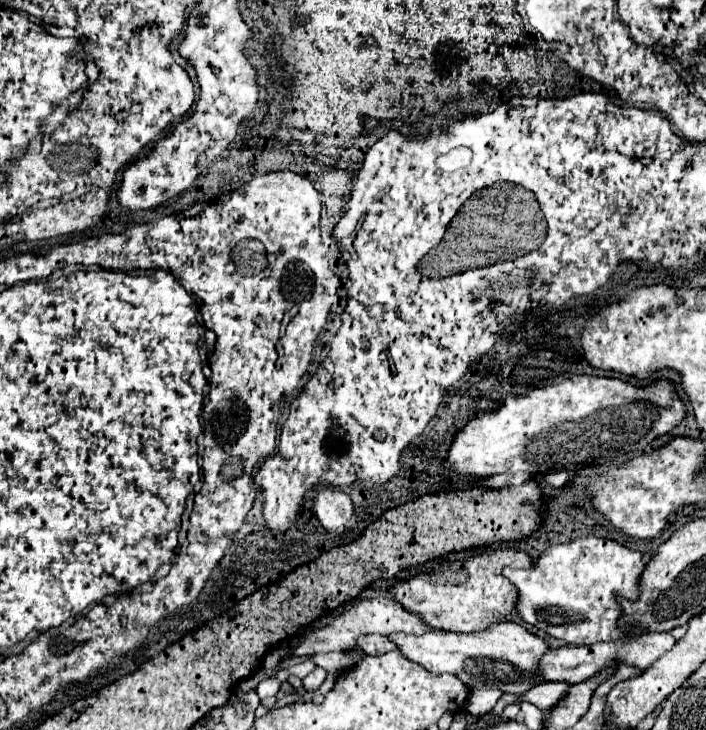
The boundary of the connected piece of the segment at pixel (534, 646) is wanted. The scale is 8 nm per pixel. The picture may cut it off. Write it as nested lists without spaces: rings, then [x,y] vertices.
[[[499,622],[487,630],[471,634],[431,630],[423,636],[399,632],[389,634],[389,638],[409,660],[419,662],[433,674],[455,674],[469,690],[499,690],[517,696],[537,684],[535,666],[539,666],[539,654],[551,648],[545,638],[539,638],[515,622]]]

